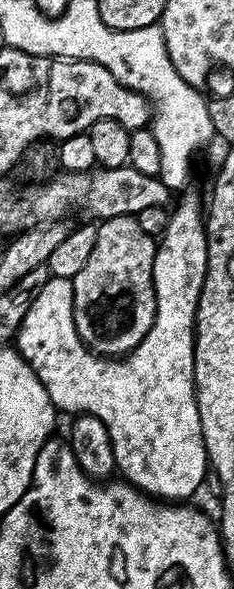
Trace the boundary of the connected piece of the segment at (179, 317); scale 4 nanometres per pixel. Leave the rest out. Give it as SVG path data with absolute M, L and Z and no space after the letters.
M186 196L178 205L173 205L174 213L170 216L170 221L166 224L166 229L162 232L162 240L157 241L154 249L154 291L156 300L159 305L166 304L167 312L159 311L154 318L154 324L150 328L149 334L135 346L134 351L129 353L125 358L103 358L101 355L95 354L91 349L87 348L78 336L77 330L74 328L74 286L73 283L64 278L56 278L50 276L47 284L39 290L38 293L29 301L26 313L22 318L22 322L18 327L16 335L16 350L28 362L28 366L32 366L32 370L40 378L40 382L46 388L51 402L55 409L62 408L69 414L85 414L87 416L95 416L100 418L100 422L104 422L104 426L110 435L110 441L114 447L114 462L117 471L122 472L121 479L129 482L138 489L154 496L162 497L170 502L187 501L190 495L197 490L205 478L206 472L208 476L208 457L206 455L206 443L204 442L204 434L200 426L200 414L198 413L198 393L194 391L194 337L191 321L195 319L198 311L198 295L202 293L202 279L206 276L206 221L204 219L204 204L197 200L194 196Z

